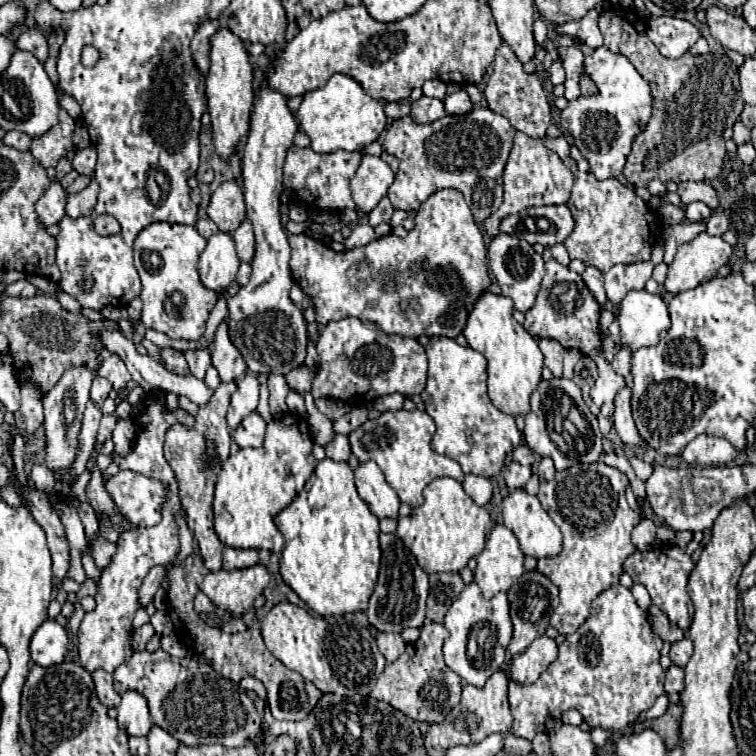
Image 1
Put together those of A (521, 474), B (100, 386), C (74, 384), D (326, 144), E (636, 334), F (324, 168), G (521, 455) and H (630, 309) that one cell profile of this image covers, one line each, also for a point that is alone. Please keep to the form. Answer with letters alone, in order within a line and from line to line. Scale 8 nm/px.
A
B
C
D
E H
F
G

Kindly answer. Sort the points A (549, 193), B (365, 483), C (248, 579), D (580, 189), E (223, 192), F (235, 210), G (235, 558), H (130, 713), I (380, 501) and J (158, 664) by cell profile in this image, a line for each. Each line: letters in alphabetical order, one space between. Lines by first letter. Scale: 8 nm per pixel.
A
B I
C
D
E F
G
H
J

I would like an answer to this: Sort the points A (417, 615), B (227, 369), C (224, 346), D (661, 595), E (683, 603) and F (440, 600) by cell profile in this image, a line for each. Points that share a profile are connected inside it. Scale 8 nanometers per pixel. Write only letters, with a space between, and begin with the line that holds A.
A
B C
D E
F

